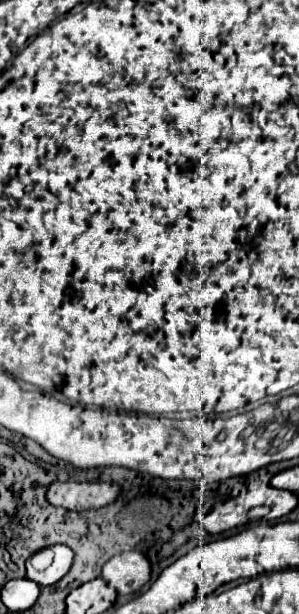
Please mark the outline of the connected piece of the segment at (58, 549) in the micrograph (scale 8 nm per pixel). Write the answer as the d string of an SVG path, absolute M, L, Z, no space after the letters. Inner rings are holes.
M63 543L51 545L49 548L38 551L26 561L25 577L43 587L53 585L63 575L67 575L73 559L75 559L75 551L71 547Z

